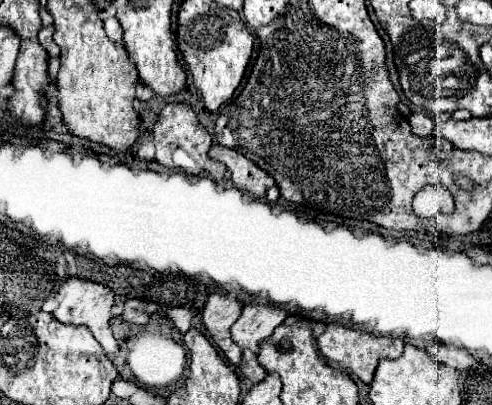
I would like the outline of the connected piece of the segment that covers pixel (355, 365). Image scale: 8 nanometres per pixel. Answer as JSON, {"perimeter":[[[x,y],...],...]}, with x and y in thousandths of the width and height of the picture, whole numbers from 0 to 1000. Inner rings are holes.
{"perimeter":[[[673,795],[673,800],[665,800],[661,820],[644,835],[644,859],[665,889],[685,894],[693,909],[705,909],[705,919],[722,923],[734,943],[754,948],[754,938],[762,928],[762,909],[766,909],[774,884],[811,884],[815,879],[819,840],[791,835],[791,830],[754,830],[746,820],[734,820],[734,815],[701,810],[689,795]]]}

